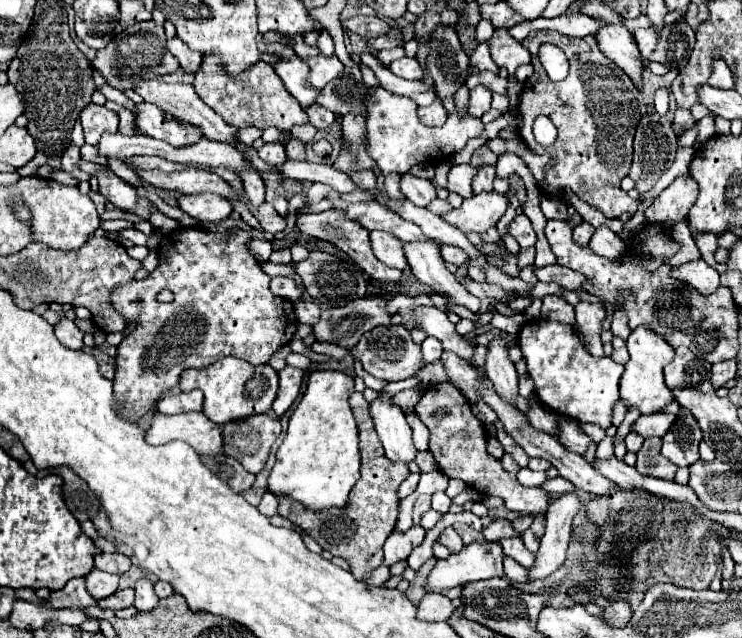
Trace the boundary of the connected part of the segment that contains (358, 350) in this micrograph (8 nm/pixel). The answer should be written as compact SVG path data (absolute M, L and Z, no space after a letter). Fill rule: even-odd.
M391 325L391 327L375 327L373 331L365 333L361 341L353 347L353 357L357 357L363 363L363 369L371 373L377 379L385 381L403 381L413 375L417 375L425 363L421 355L421 345L413 343L411 333L403 325Z

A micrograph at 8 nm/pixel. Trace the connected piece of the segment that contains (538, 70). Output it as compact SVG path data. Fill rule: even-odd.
M531 31L523 45L531 53L531 63L535 73L525 81L519 111L523 115L521 139L531 147L533 153L549 153L555 163L551 171L545 173L549 195L557 195L559 189L573 189L577 197L589 205L601 209L609 219L617 219L621 213L635 213L639 203L631 199L621 187L621 179L629 173L633 135L639 119L645 115L645 103L641 91L633 85L629 75L621 71L609 57L605 57L599 45L587 45L587 37L571 39L555 31ZM543 43L553 43L561 47L569 59L569 75L565 81L553 83L543 65L539 63L537 49ZM547 115L557 127L557 139L551 147L543 149L533 139L533 119Z

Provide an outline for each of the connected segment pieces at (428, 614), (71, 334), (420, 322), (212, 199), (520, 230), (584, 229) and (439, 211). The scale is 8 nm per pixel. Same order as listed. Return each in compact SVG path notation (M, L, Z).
M427 593L417 607L417 619L419 621L447 621L453 611L455 607L451 599L439 593Z
M61 319L55 325L55 337L69 349L81 349L83 347L83 333L77 329L77 325L69 319Z
M417 307L417 309L401 309L399 317L403 321L403 325L407 325L409 329L419 327L423 329L427 335L435 337L441 341L443 349L457 353L461 359L469 361L473 359L475 353L475 345L465 341L457 331L455 325L447 319L447 313L437 309L437 307Z
M213 193L179 195L177 207L201 223L223 221L229 217L229 213L233 209L227 199L221 199L221 195L213 195Z
M517 215L509 223L509 231L511 231L511 235L517 239L517 243L523 249L535 245L535 231L533 231L533 225L531 225L531 221L529 221L527 215Z
M581 223L581 225L577 225L577 227L573 229L573 241L575 241L577 245L581 245L581 247L589 247L589 239L591 239L593 231L595 231L595 229L593 229L589 223Z
M436 198L433 201L431 201L426 206L426 208L432 213L439 216L442 216L453 209L447 200L443 200L440 198Z

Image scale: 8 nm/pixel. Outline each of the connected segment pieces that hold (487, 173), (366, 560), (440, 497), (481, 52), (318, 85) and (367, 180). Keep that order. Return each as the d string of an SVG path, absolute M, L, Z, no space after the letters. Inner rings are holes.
M479 165L477 173L473 177L473 193L491 191L495 179L495 167L493 165Z
M353 393L349 397L349 403L359 427L361 477L355 483L353 491L349 493L347 505L331 507L325 511L309 511L307 507L301 507L301 503L297 503L295 499L289 499L287 495L277 495L277 501L279 501L277 513L293 521L295 525L299 525L323 549L331 551L331 555L343 557L351 565L351 573L361 581L367 573L371 573L383 563L383 543L393 533L397 523L397 509L399 509L397 489L403 483L403 479L409 475L409 469L405 463L393 463L385 457L383 445L375 433L375 427L369 415L369 403L365 401L365 397L361 393Z
M435 493L433 495L433 509L439 513L447 513L452 504L452 500L445 493Z
M481 43L469 57L469 71L473 71L473 67L485 71L489 69L495 75L499 73L499 67L495 63L491 63L491 55L489 55L489 47L487 43Z
M317 55L317 57L309 57L307 59L309 63L309 87L315 87L315 89L323 89L329 81L337 79L337 75L341 75L343 71L343 63L339 63L339 59L333 55L333 57L323 57L323 55Z
M371 170L349 173L348 176L363 189L371 190L376 187L377 178Z

